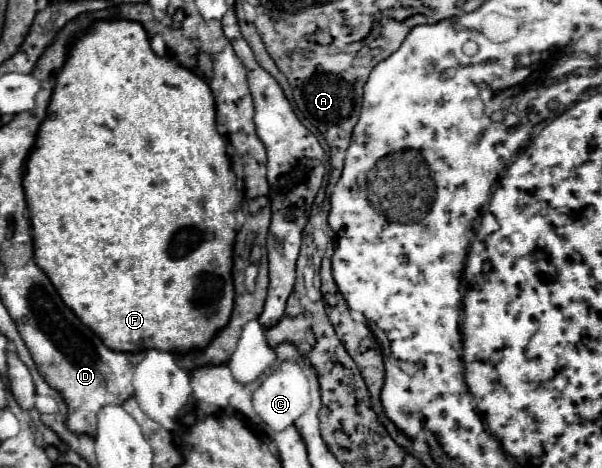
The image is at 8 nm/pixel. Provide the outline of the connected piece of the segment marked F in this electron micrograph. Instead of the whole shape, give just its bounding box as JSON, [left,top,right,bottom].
[24,19,240,353]

